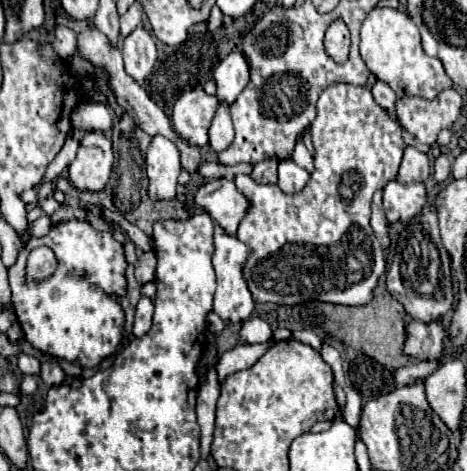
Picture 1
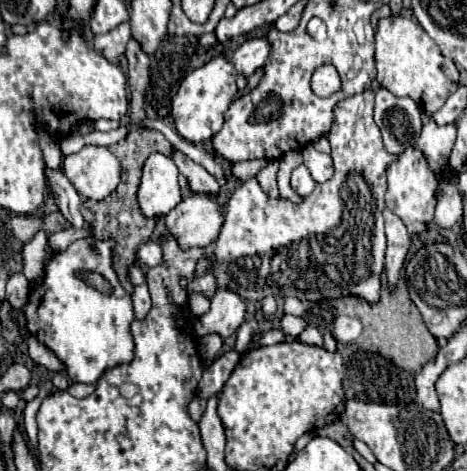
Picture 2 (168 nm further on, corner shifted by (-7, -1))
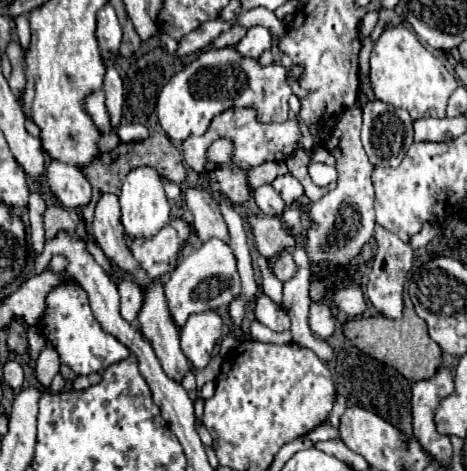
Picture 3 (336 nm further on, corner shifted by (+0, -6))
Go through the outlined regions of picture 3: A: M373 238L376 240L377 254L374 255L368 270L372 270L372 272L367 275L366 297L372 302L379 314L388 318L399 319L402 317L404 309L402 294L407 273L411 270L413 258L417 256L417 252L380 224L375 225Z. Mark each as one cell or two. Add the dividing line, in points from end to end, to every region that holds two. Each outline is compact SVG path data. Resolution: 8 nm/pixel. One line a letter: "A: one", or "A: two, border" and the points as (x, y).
A: one

